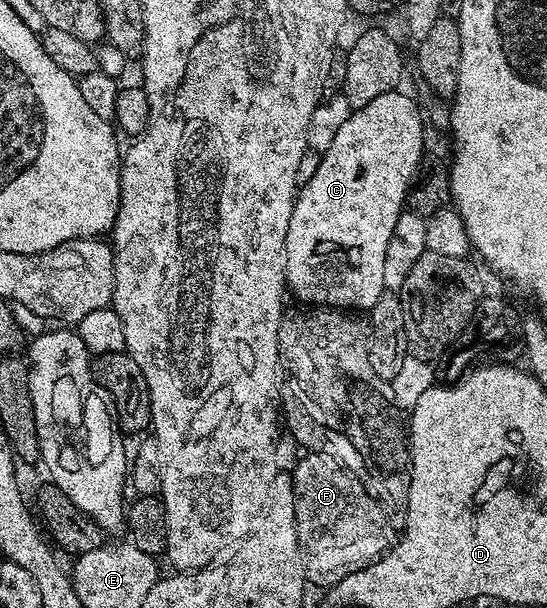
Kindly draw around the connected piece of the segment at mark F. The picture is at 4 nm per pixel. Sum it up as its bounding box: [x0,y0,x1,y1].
[290,452,394,587]

